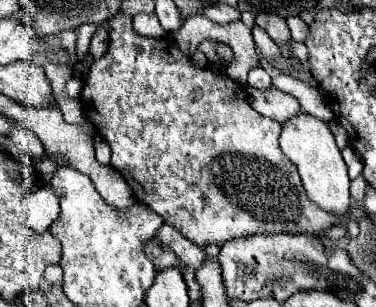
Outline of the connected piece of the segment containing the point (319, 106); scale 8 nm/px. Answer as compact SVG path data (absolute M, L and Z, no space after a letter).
M278 75L272 79L274 87L280 87L282 91L294 95L296 99L300 99L300 107L316 117L320 117L322 121L332 121L334 115L330 111L330 107L326 105L326 101L322 99L322 95L318 95L314 91L314 87L290 77L290 75Z

